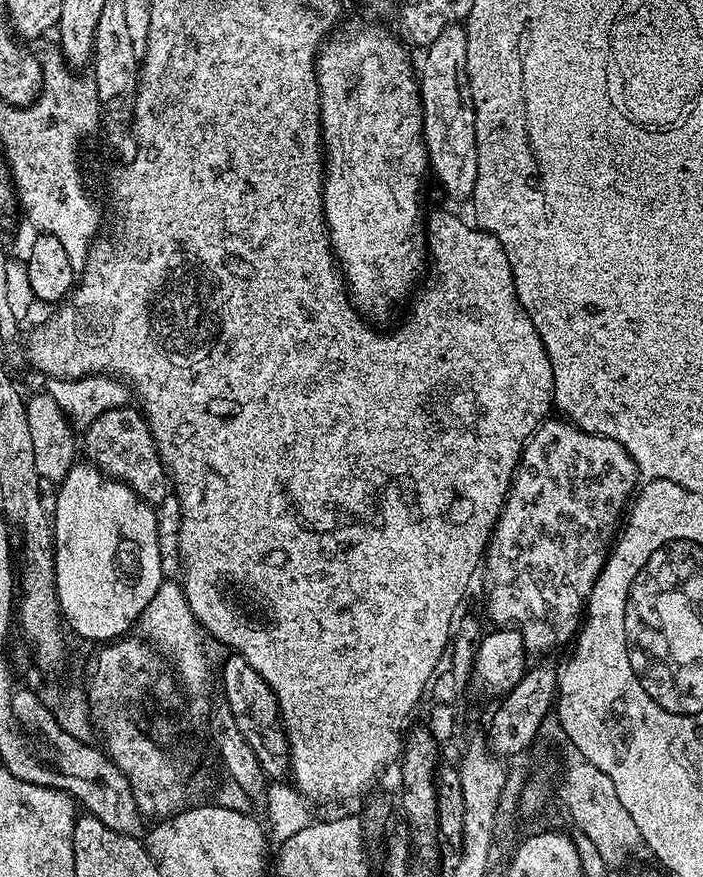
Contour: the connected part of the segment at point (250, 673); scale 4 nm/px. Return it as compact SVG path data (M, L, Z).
M229 655L224 664L224 696L230 706L230 714L234 714L234 722L242 730L242 738L250 744L250 750L258 754L258 762L269 777L275 778L280 771L289 767L288 738L284 734L284 726L280 722L280 707L276 701L276 692L270 690L257 672L250 667L244 656Z

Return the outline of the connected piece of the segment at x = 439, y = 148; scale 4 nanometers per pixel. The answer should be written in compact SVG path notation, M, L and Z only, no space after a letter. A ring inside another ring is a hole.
M453 26L443 30L438 38L426 48L423 53L424 61L418 64L418 83L420 86L420 105L422 106L422 114L424 115L424 145L428 151L428 166L431 175L436 176L436 180L440 183L440 188L448 196L453 196L456 200L467 201L472 195L474 186L478 182L478 152L476 150L476 135L474 134L474 110L472 109L472 102L468 94L468 71L466 70L466 42L468 41L468 33L463 27Z

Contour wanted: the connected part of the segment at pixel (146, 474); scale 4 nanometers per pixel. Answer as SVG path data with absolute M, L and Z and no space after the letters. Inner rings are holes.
M132 406L106 410L82 432L82 448L89 461L105 476L120 481L136 493L146 504L159 506L170 495L170 477L160 461L154 438L148 429L148 421Z

